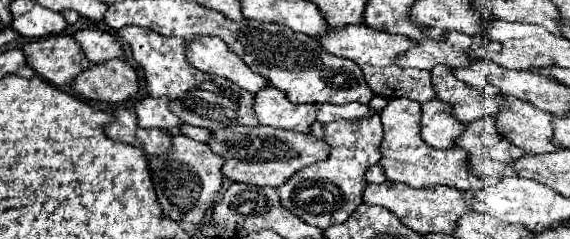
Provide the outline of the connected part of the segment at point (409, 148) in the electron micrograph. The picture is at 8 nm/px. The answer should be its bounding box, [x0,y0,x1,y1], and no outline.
[378,97,494,191]

